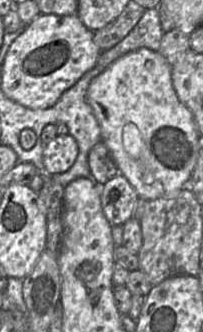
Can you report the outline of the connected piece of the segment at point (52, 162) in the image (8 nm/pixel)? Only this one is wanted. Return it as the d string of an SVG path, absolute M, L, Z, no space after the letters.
M69 134L57 135L44 146L43 170L48 175L66 172L78 156L76 140Z

